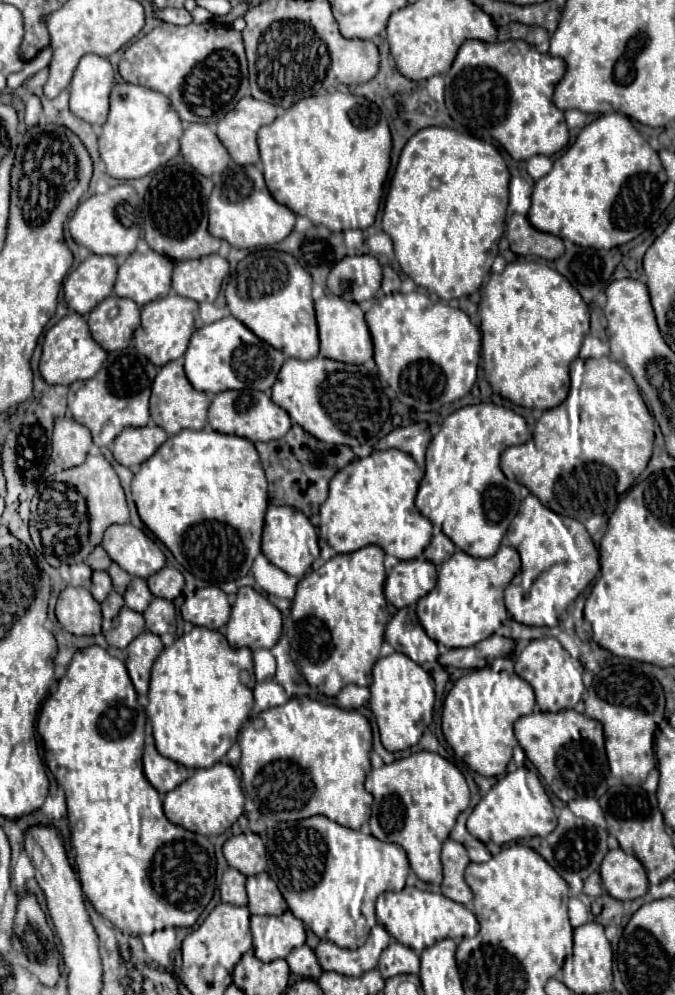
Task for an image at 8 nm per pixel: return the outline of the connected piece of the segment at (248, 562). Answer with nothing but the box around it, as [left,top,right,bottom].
[132,428,268,586]

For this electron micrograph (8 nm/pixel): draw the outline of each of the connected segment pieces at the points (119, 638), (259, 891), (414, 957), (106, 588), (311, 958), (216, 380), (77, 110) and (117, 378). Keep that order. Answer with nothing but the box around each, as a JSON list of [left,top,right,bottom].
[[108,606,144,650],[246,872,288,916],[378,942,420,978],[90,572,112,602],[286,944,322,978],[184,316,286,394],[70,56,114,126],[68,346,156,446]]

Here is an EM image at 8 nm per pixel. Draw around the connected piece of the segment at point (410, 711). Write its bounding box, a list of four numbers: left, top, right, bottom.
[370,652,434,752]

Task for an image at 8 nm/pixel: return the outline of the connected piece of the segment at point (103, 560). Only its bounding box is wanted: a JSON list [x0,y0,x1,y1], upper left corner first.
[86,546,112,570]

